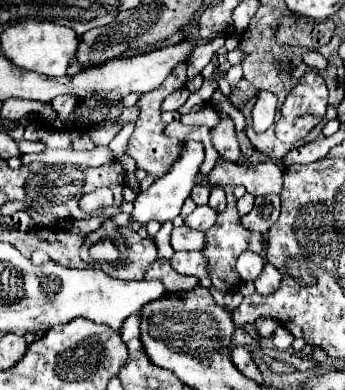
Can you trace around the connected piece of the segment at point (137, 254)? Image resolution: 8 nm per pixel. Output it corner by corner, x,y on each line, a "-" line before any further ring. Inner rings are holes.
119,227
119,233
125,239
127,249
129,249
127,261
125,265
119,265
119,267
113,267
113,265
105,267
105,273
115,279
137,279
139,281
143,279
147,267
157,259
155,243
153,239
141,239
137,231
129,227

